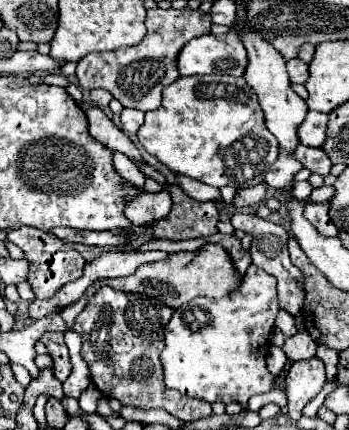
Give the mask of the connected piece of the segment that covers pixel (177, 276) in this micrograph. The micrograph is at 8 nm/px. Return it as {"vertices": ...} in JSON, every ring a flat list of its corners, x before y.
{"vertices":[[205,243,201,249,197,251,181,251,181,253,173,253,169,255,169,259,165,261,155,261,155,263,143,263,137,267,137,271,129,277,117,277,117,279,99,279,95,283,91,283,85,291,85,295,75,301,73,305,67,305,59,311,59,315,65,321,67,329,73,329,75,317,83,311,83,307,87,307,89,299,101,289,101,287,111,287,115,291,123,291,123,293,139,293,139,295,147,295,153,299,159,299,163,305,171,307,171,309,179,309,181,305,185,305,187,301,195,299,195,297,213,297,219,299,223,295,227,295,229,291,239,287,239,277,237,271,231,263,231,257,227,255,227,251,221,245,213,245,213,243]]}

